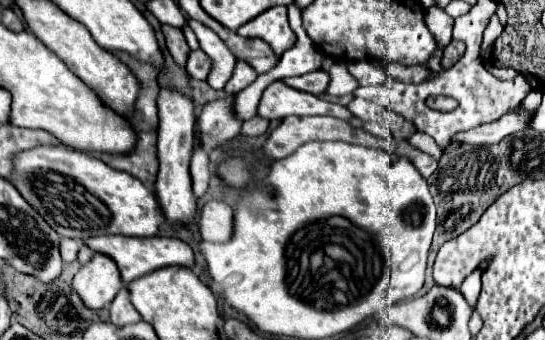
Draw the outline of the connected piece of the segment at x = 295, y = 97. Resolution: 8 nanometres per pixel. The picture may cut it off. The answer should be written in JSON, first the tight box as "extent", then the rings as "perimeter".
{"extent":[257,80,353,120],"perimeter":[[[281,80],[271,82],[259,102],[257,116],[265,120],[281,120],[287,116],[333,116],[339,120],[351,120],[353,114],[333,102],[317,102],[317,98],[309,92],[295,90]]]}

